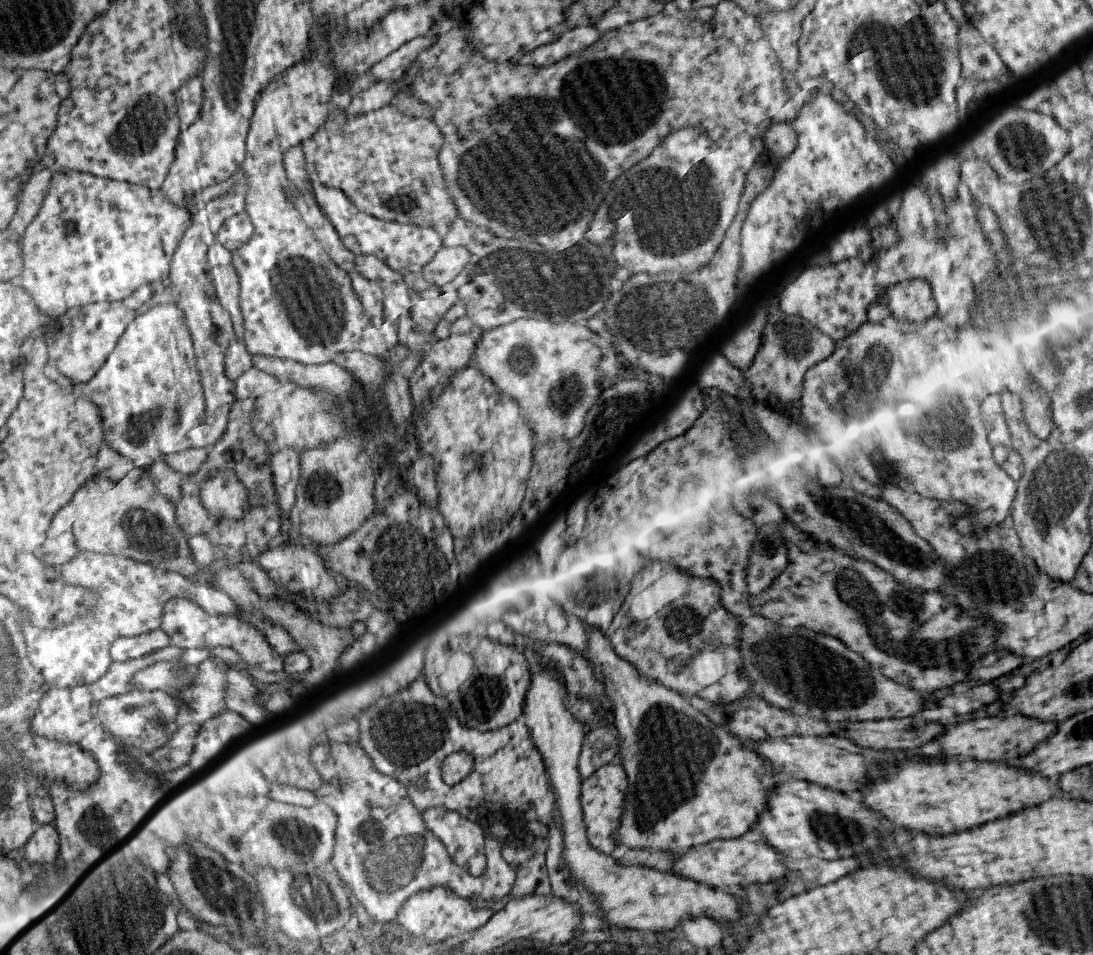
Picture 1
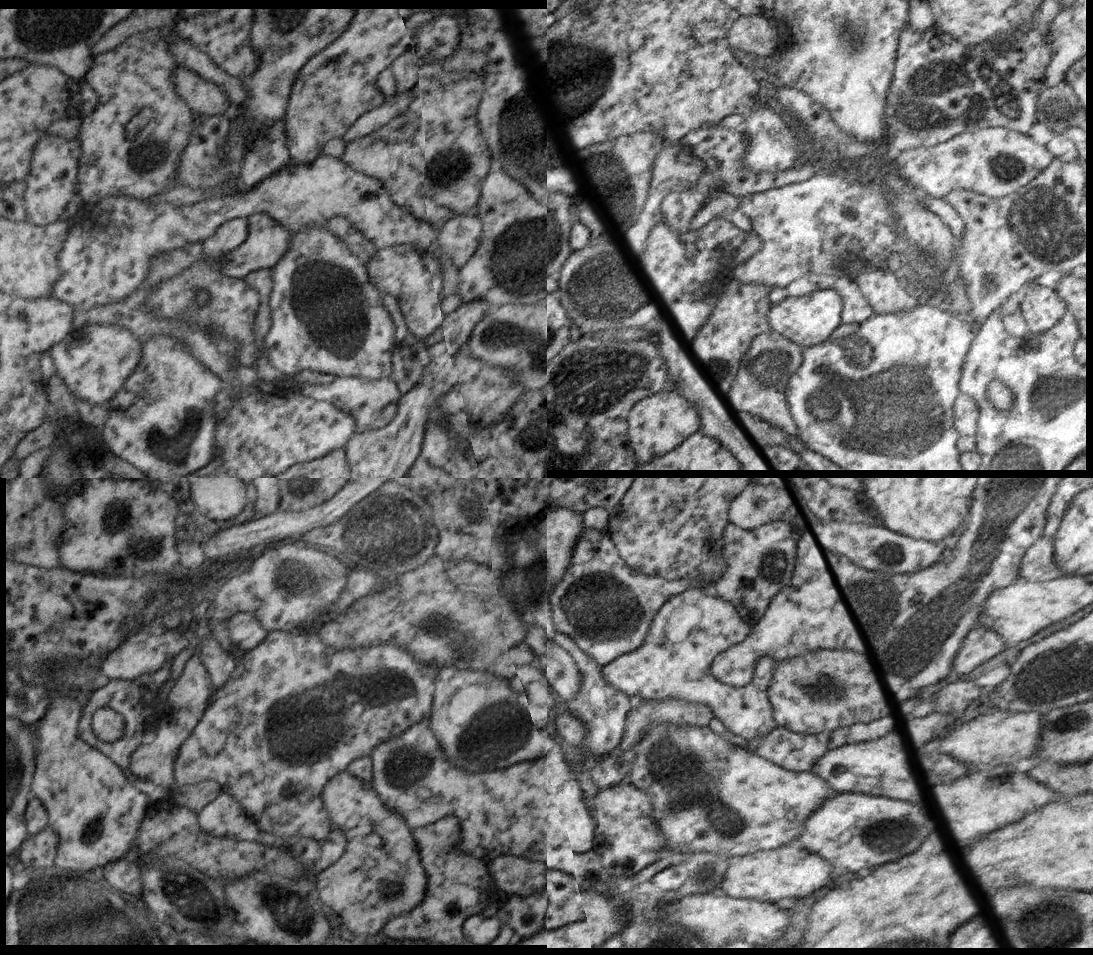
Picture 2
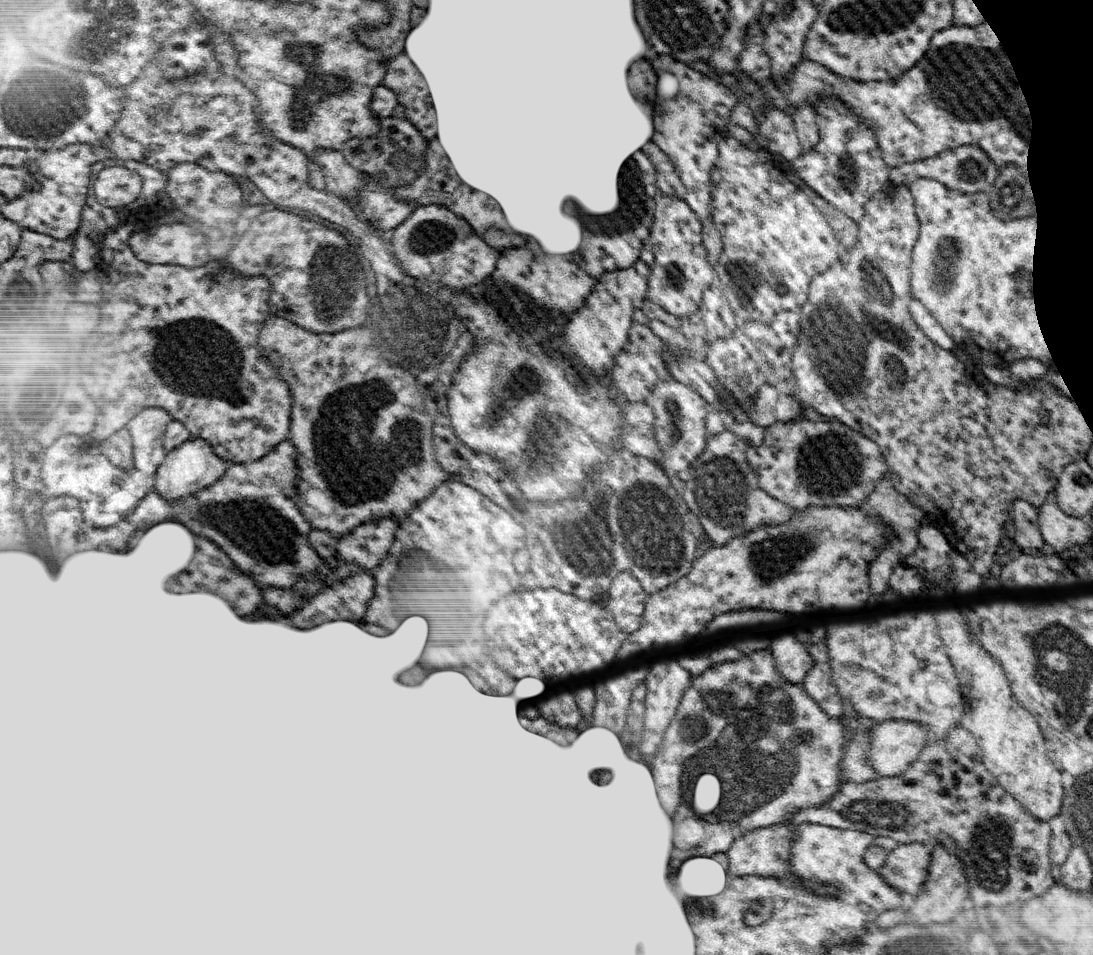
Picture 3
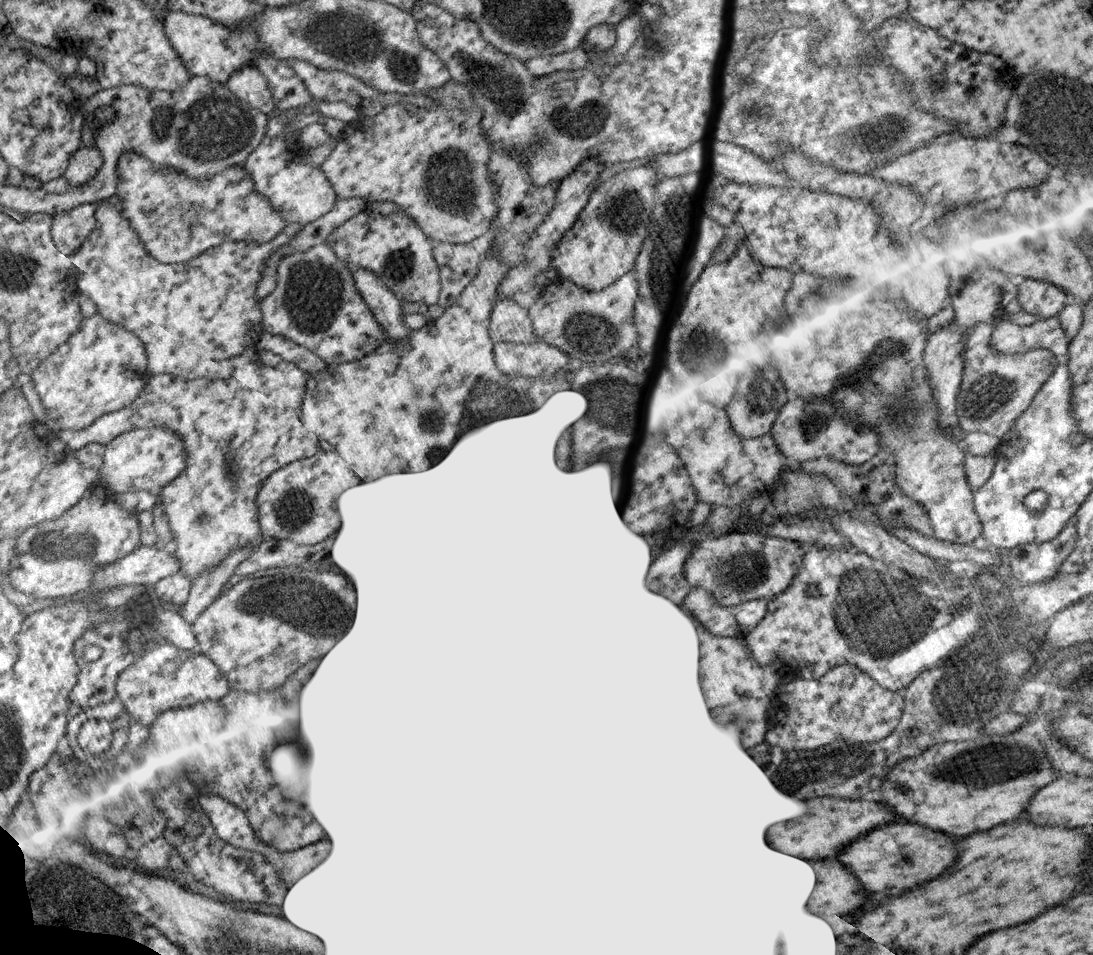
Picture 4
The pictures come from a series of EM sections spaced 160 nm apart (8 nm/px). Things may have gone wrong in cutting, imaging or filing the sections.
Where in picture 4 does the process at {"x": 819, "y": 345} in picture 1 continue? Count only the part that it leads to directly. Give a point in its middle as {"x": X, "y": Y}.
{"x": 759, "y": 398}

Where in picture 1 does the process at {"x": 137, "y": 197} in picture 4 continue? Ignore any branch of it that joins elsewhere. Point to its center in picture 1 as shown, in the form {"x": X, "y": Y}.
{"x": 234, "y": 233}

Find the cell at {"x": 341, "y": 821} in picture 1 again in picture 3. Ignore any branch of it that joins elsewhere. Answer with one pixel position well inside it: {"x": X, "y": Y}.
{"x": 71, "y": 466}

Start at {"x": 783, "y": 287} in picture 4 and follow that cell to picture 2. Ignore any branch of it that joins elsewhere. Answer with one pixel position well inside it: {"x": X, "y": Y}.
{"x": 714, "y": 355}

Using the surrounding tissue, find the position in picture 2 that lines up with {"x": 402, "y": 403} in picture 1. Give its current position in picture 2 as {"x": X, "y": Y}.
{"x": 387, "y": 418}

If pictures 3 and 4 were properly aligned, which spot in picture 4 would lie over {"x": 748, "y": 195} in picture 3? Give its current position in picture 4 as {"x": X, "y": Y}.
{"x": 375, "y": 157}

